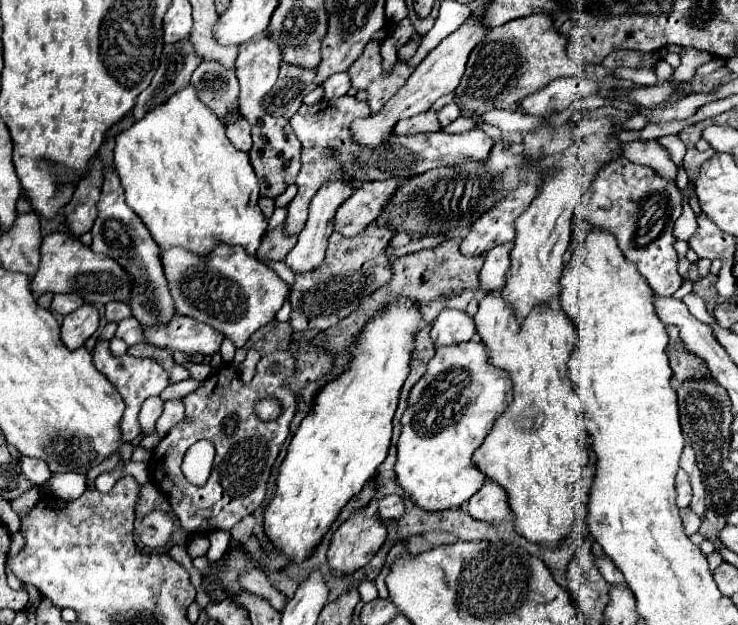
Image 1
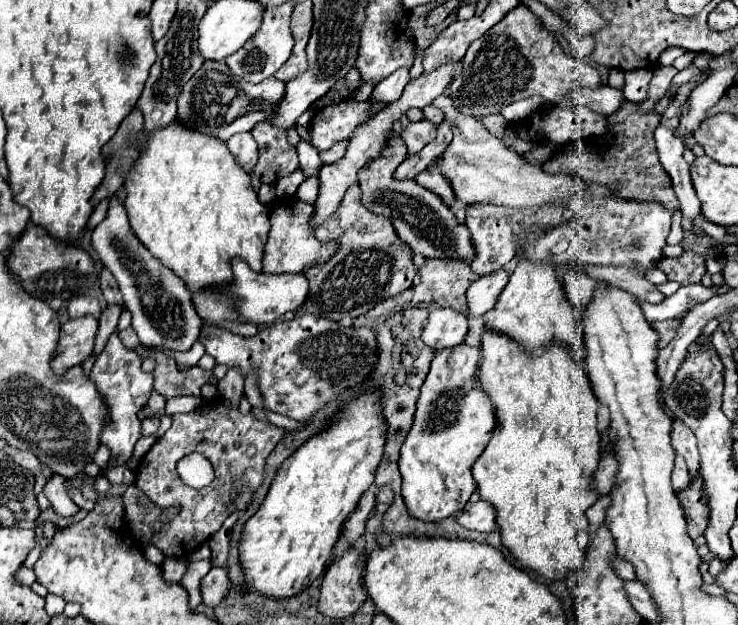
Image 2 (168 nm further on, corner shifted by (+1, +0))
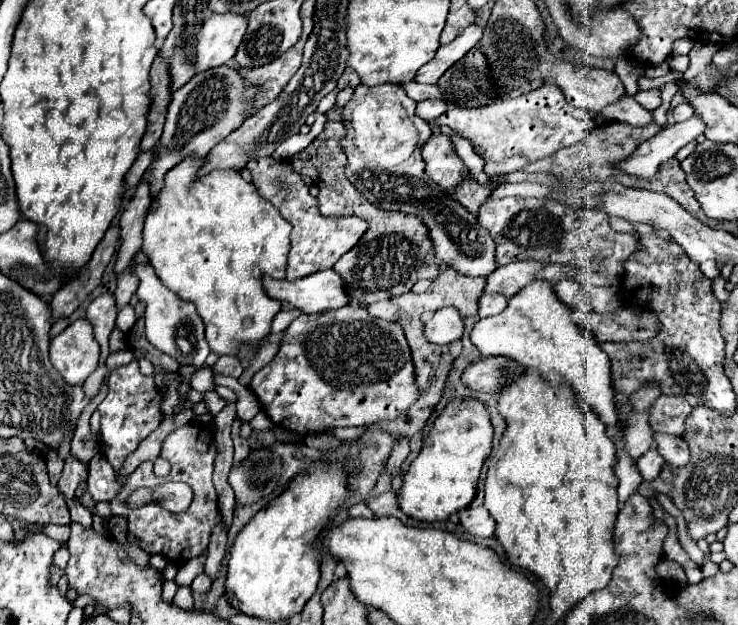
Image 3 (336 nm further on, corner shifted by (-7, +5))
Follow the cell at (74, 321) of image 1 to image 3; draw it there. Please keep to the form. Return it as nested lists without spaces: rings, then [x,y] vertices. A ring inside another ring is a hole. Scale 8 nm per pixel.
[[[86,319],[74,321],[50,341],[50,361],[68,385],[84,385],[86,377],[98,367],[98,355],[100,347],[92,335],[92,325]]]

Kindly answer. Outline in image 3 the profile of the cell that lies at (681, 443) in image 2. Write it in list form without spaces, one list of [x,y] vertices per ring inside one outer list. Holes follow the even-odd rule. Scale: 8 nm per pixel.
[[[660,395],[648,415],[648,423],[654,431],[664,431],[672,435],[682,435],[684,433],[684,419],[690,413],[690,405],[682,395]]]

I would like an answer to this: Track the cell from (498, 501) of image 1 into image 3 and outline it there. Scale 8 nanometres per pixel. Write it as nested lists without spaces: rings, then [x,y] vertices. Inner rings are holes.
[[[466,507],[458,513],[460,525],[468,535],[474,537],[492,537],[494,535],[494,521],[484,507]]]

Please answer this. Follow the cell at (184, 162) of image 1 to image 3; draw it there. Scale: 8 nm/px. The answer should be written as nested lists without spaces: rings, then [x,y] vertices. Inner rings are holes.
[[[186,159],[166,175],[166,187],[156,195],[154,211],[148,213],[144,221],[142,251],[148,253],[158,279],[162,279],[162,283],[180,299],[196,305],[196,311],[206,325],[206,341],[210,351],[218,357],[238,357],[242,345],[248,343],[254,347],[270,335],[272,319],[282,309],[280,301],[268,297],[262,277],[286,277],[292,227],[280,211],[270,201],[260,197],[252,183],[246,183],[234,169],[218,169],[196,181],[196,171],[202,165],[202,159]]]

